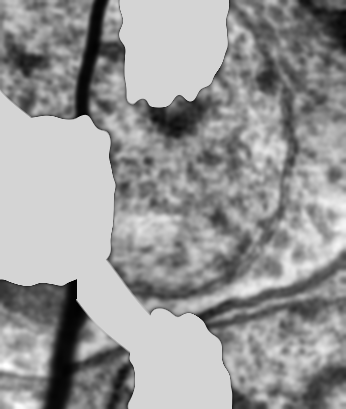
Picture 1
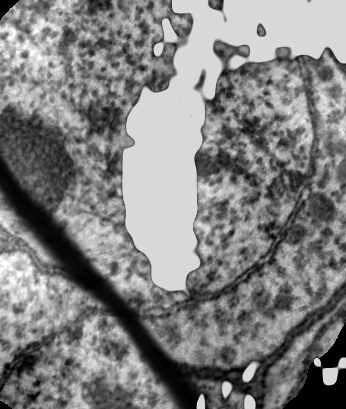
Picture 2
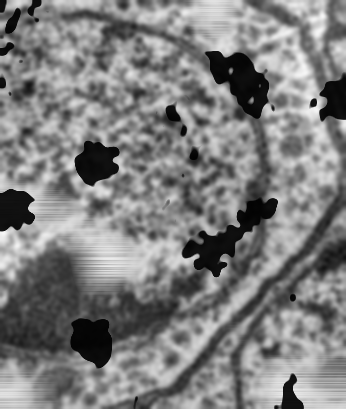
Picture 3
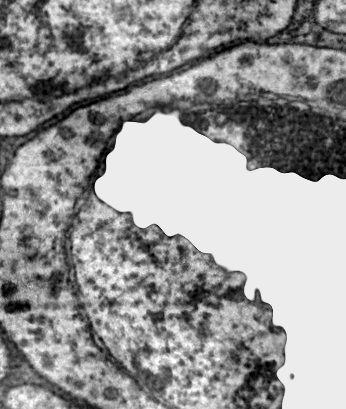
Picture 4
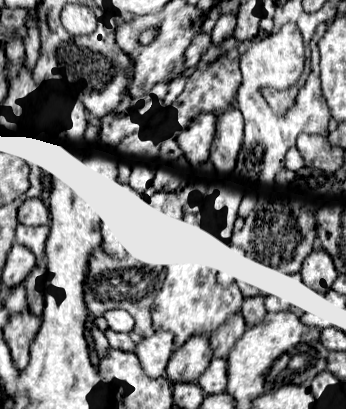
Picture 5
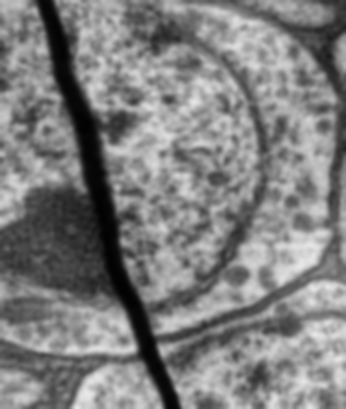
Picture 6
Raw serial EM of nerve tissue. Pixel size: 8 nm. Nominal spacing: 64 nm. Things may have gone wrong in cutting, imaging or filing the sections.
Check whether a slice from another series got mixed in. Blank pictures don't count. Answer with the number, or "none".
5

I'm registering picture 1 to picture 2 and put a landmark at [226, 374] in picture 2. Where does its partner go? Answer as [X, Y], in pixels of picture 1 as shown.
[335, 263]

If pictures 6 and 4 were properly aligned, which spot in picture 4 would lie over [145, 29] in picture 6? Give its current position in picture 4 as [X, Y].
[176, 387]

